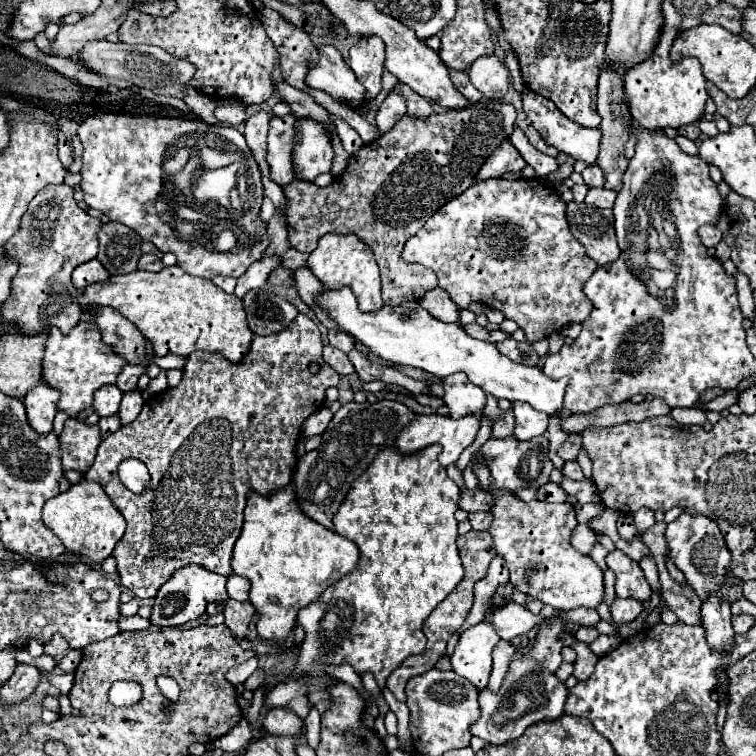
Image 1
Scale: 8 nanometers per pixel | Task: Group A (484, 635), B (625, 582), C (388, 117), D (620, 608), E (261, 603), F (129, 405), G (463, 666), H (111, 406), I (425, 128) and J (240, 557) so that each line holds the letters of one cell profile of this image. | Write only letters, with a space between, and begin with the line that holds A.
A G
B
C
D
E J
F
H
I

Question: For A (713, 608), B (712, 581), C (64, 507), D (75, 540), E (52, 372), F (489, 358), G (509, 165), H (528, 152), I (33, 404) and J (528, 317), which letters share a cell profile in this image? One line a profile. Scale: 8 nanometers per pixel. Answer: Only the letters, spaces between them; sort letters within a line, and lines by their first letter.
A
B
C D
E
F
G
H
I
J

